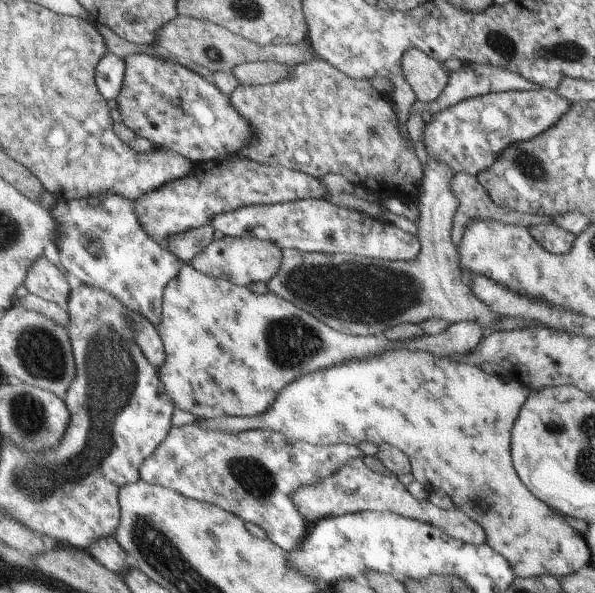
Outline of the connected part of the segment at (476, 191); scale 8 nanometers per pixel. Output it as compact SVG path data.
M458 172L450 178L449 188L451 194L456 198L457 206L451 221L451 240L458 248L461 244L461 237L464 230L473 220L491 220L503 225L517 226L528 229L530 226L540 223L552 222L552 216L537 213L522 213L514 209L507 209L497 206L489 197L487 191L480 185L480 182L471 175Z

